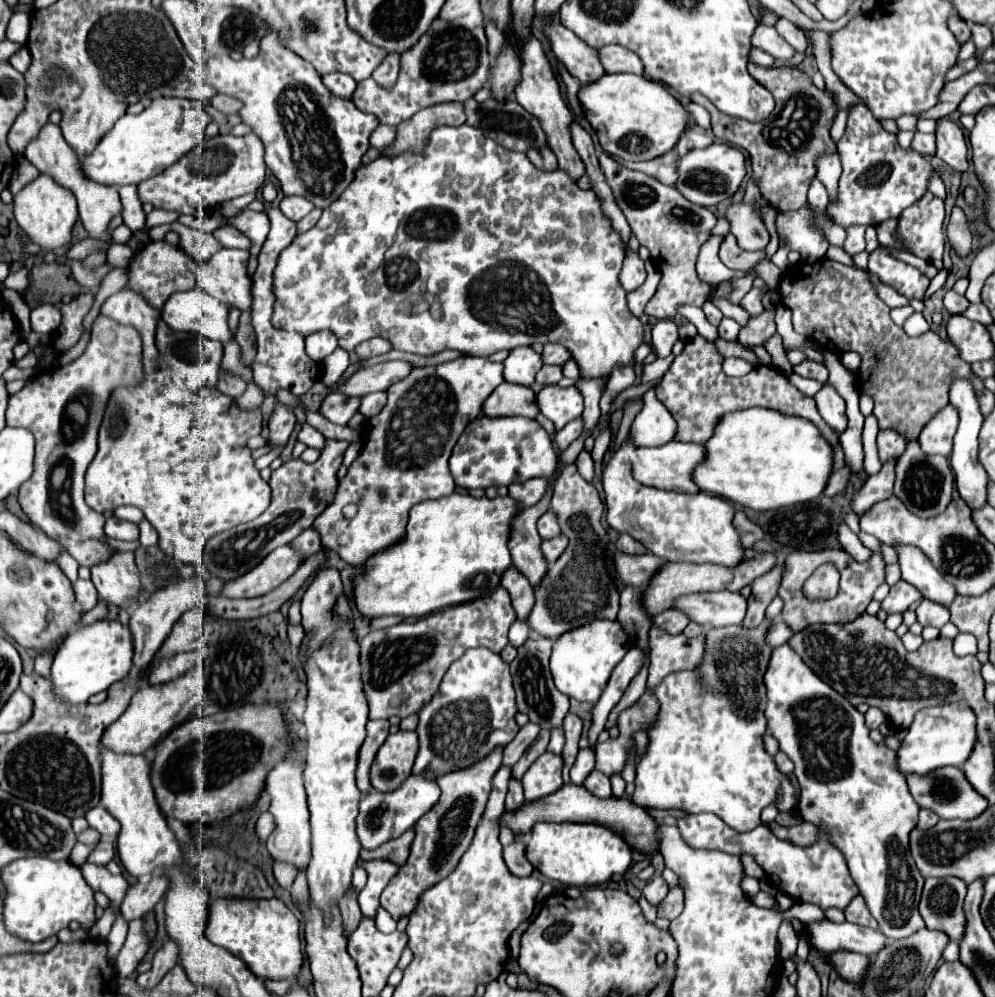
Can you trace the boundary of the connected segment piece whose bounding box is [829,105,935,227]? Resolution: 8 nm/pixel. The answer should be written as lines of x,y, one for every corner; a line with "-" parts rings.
855,105
849,113
845,135
837,143
837,151
841,157
843,173
839,179
839,203
829,203
829,217
841,225
879,225
885,221
885,199
905,199
905,209
911,207
926,192
929,177
935,173
933,165
917,151
905,151
899,147
897,137
887,133
877,119
873,119
871,111
865,105

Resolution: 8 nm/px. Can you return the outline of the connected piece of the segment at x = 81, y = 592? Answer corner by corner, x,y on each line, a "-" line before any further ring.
77,579
77,583
73,585
75,589
75,595
77,595
77,603
81,605
83,613
87,613
89,609
93,609
97,605
97,589
93,587
91,581
83,581
83,579

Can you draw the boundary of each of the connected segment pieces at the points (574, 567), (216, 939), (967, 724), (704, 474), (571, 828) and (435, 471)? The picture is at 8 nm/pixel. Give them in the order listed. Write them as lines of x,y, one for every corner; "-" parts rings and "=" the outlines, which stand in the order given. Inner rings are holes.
573,463
561,471
555,483
551,509
559,517
561,531
569,537
569,547
549,567
547,577
535,589
535,607
527,623
535,635
557,639
557,635
581,627
597,617
617,619
619,591
603,563
603,551
607,543
607,531
601,527
603,503
599,501
597,489
579,475
=
215,899
209,907
207,939
219,947
225,947
259,977
259,979
289,979
295,981
301,965
301,939
299,921
279,899
=
967,703
921,709
897,749
897,771
903,775
927,775
937,767
961,767
961,763
965,763
971,755
975,739
975,713
=
751,407
749,411
721,417
713,439
705,443
705,459
695,467
693,481
701,491
725,497
737,505
771,511
819,497
827,485
831,463
831,447
813,423
763,407
=
537,823
533,827
531,837
527,841
527,859
533,863
535,869
539,869
549,879
555,879
563,885
573,887
589,887
589,885
601,885
609,881
613,875
625,875
631,865
631,847
617,835
615,831
609,831
607,827
593,825
593,823
=
459,357
433,367
417,367
409,373
409,377
389,387
387,405
379,415
369,419
369,439
347,475
339,481
337,497
313,521
321,547
335,551
347,565
363,569
369,557
399,543
405,537
405,525
413,505
453,493
455,481
449,471
449,455
461,431
481,413
483,401
503,381
503,363
493,363
481,357

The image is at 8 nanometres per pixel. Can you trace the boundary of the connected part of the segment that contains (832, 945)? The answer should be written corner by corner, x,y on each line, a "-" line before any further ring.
829,919
811,921
805,925
811,947
821,953
837,953
837,951
853,951
863,955
877,955
885,947
885,935
881,931
861,927
849,921
833,923

